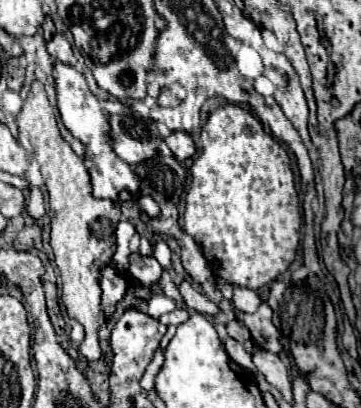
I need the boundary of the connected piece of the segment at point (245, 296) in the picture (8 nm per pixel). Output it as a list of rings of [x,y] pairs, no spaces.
[[[233,285],[233,303],[241,311],[252,313],[257,310],[261,300],[256,291]]]

